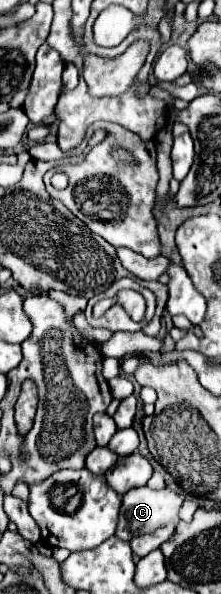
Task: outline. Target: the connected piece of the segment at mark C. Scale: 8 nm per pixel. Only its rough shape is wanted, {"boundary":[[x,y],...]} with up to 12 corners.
{"boundary":[[170,487],[130,489],[116,537],[178,523],[184,499]]}

